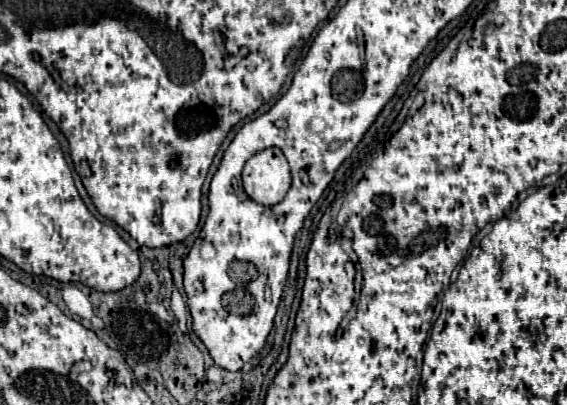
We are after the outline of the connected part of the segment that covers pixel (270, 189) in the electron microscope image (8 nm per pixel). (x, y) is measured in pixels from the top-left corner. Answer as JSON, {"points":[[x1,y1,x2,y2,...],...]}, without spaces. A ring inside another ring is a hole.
{"points":[[264,148,254,154,242,172,246,194,262,206,274,206,284,200,290,188,290,168,280,148]]}

